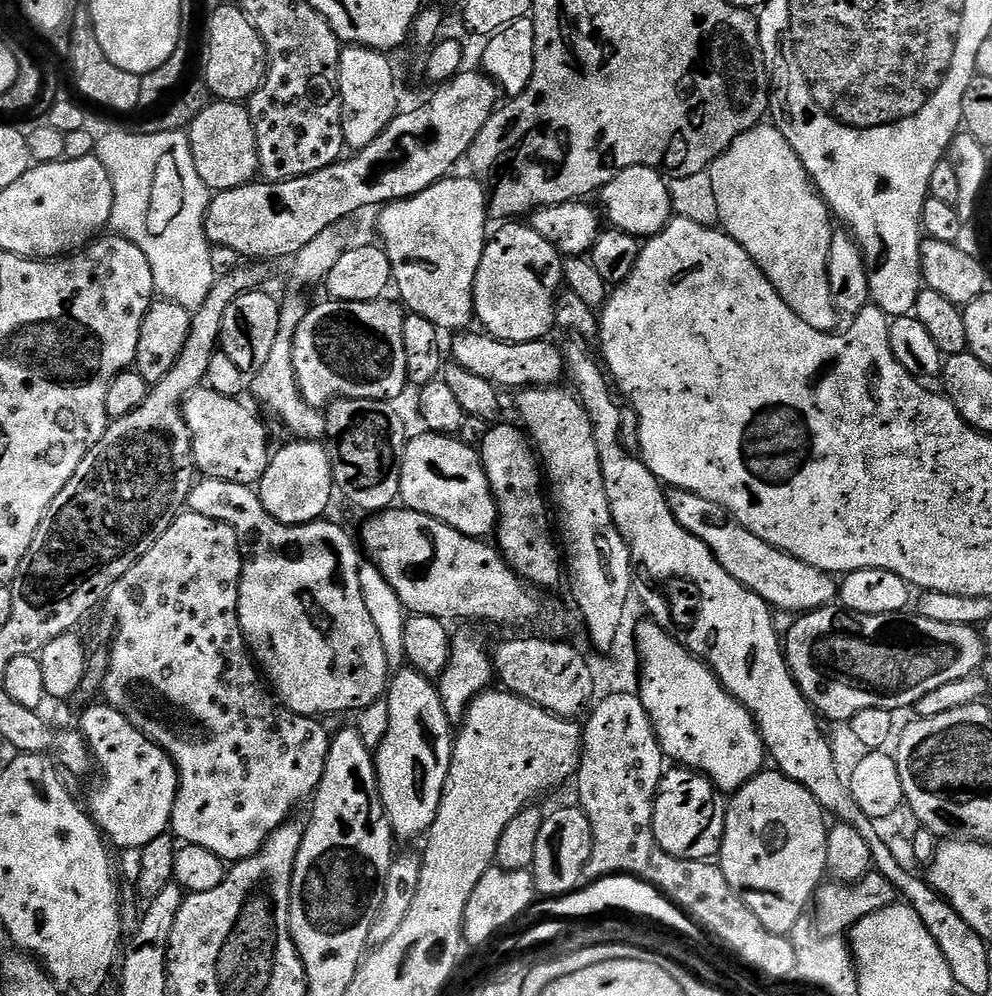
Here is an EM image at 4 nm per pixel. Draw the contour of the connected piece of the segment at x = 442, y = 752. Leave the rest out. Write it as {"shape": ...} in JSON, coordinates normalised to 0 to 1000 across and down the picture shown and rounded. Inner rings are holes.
{"shape":[[[414,669],[404,670],[403,673],[400,679],[398,676],[394,680],[389,691],[393,727],[389,733],[389,739],[377,753],[377,764],[379,766],[379,791],[383,795],[387,816],[391,818],[391,826],[394,827],[396,836],[402,842],[404,839],[407,843],[415,843],[418,839],[426,840],[435,830],[438,821],[442,817],[450,777],[454,777],[456,768],[458,727],[453,723],[446,709],[441,688]]]}

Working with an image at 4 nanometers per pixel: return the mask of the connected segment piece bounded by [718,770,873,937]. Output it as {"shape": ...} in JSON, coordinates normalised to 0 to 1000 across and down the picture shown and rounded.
{"shape":[[[784,773],[774,774],[766,774],[756,781],[756,785],[737,796],[730,817],[730,840],[726,846],[724,868],[737,894],[760,916],[768,930],[776,938],[793,941],[800,934],[800,926],[816,915],[823,895],[832,887],[834,871],[842,887],[864,888],[873,877],[880,874],[879,857],[877,849],[873,849],[869,837],[865,837],[861,829],[843,825],[835,835],[832,812],[813,789],[804,789],[804,785]]]}

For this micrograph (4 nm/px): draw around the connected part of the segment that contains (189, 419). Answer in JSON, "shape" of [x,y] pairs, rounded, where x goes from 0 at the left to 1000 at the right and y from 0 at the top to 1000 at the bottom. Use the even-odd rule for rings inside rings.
{"shape":[[[203,388],[185,402],[185,423],[194,437],[194,460],[207,479],[257,487],[266,479],[272,461],[266,426],[241,401],[233,402],[215,390]]]}

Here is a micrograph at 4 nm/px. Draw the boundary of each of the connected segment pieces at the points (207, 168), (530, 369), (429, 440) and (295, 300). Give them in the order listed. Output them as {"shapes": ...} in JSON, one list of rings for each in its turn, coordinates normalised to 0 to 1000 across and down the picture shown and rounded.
{"shapes":[[[[218,100],[210,104],[194,124],[189,126],[192,151],[196,155],[196,167],[200,167],[200,179],[215,194],[243,189],[255,184],[262,172],[260,147],[254,119],[249,107],[237,100]]],[[[468,331],[457,336],[455,360],[468,368],[475,376],[482,376],[499,387],[501,391],[520,390],[527,392],[534,389],[551,390],[560,388],[570,381],[569,354],[564,348],[555,345],[555,340],[539,341],[538,343],[526,343],[525,345],[513,345],[510,341],[500,341],[483,332]]],[[[428,433],[426,437],[410,443],[404,460],[402,501],[406,509],[450,524],[471,538],[495,539],[502,525],[502,503],[496,499],[483,453],[456,436]]],[[[343,221],[335,227],[329,228],[317,239],[311,246],[306,247],[298,258],[295,258],[292,281],[288,287],[288,295],[283,298],[280,336],[276,339],[275,350],[268,359],[267,366],[263,367],[252,382],[252,396],[276,418],[278,418],[296,437],[297,441],[322,445],[329,439],[329,424],[327,414],[313,408],[303,398],[303,392],[299,384],[299,376],[296,373],[295,343],[299,335],[300,327],[304,325],[310,310],[310,301],[307,293],[315,284],[327,280],[331,273],[337,269],[341,260],[354,248],[355,223]]]]}

